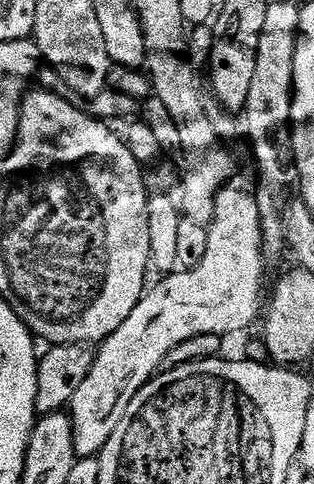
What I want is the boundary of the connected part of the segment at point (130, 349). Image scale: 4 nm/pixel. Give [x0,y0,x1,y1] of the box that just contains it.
[69,185,265,457]

